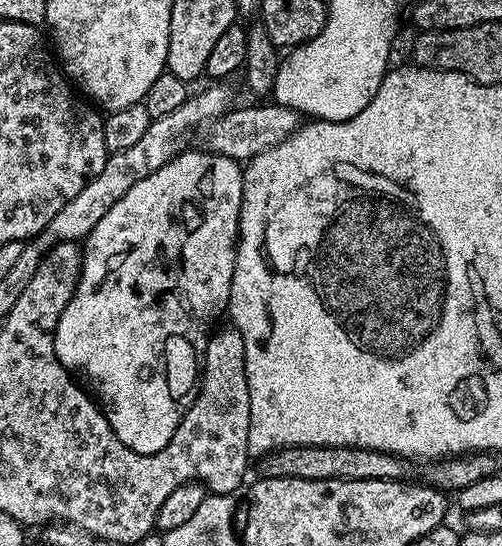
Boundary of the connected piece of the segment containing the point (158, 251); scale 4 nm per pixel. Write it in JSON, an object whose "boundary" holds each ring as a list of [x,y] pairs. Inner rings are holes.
{"boundary":[[[201,149],[183,150],[174,158],[169,159],[163,167],[156,169],[156,173],[144,177],[144,181],[136,181],[136,185],[132,185],[132,189],[128,189],[128,193],[124,193],[124,197],[120,197],[120,201],[116,201],[116,205],[112,205],[112,209],[108,209],[108,213],[104,213],[104,217],[100,217],[96,229],[92,229],[92,233],[84,240],[82,276],[76,285],[76,293],[72,297],[72,301],[68,301],[68,305],[64,309],[64,313],[60,313],[60,321],[56,325],[56,337],[54,338],[56,357],[60,361],[60,365],[64,365],[71,375],[81,380],[96,396],[97,402],[105,408],[105,417],[112,433],[116,433],[116,437],[121,443],[128,445],[128,449],[141,455],[160,453],[160,449],[164,449],[164,445],[168,445],[168,441],[172,441],[184,413],[192,405],[198,390],[200,364],[206,353],[212,328],[215,326],[214,319],[220,318],[221,315],[223,318],[224,312],[229,308],[232,273],[234,272],[234,262],[238,256],[242,172],[243,168],[237,159],[214,155],[210,151]]]}

